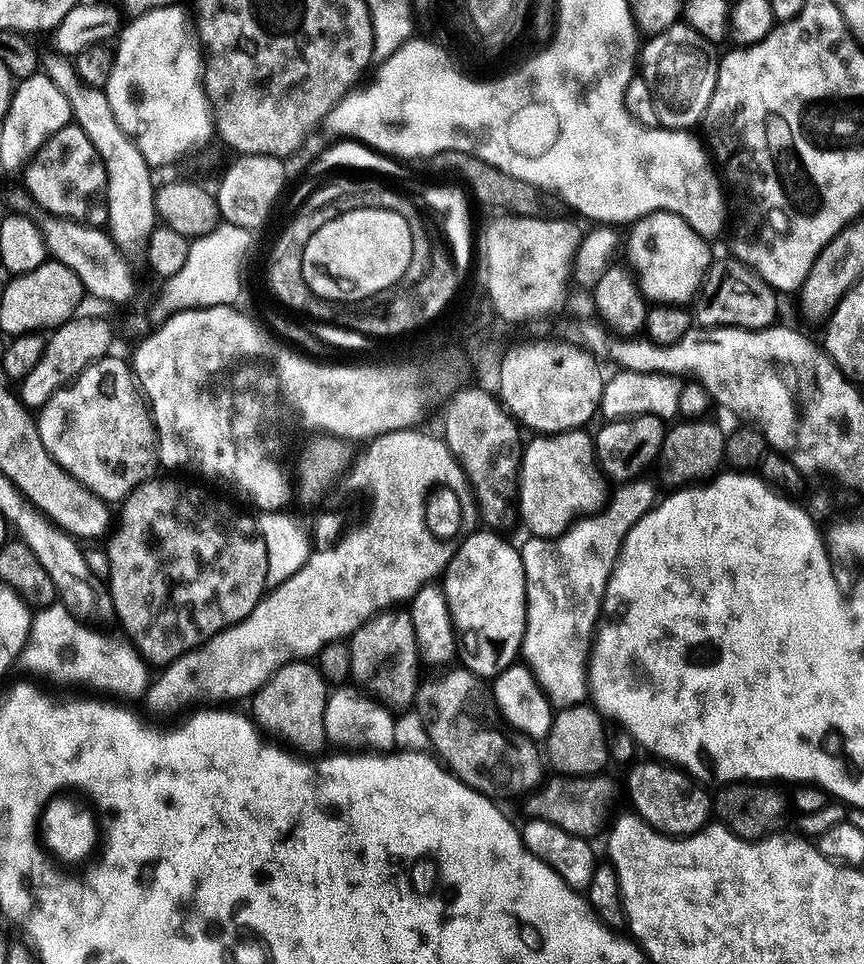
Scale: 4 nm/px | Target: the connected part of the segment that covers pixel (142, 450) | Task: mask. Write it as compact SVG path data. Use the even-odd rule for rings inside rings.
M109 354L96 360L93 364L88 364L77 374L75 380L67 383L64 387L54 393L51 398L45 402L44 407L39 409L36 416L36 425L42 434L42 446L46 446L48 453L54 458L54 462L58 462L58 466L62 466L72 477L78 482L82 482L82 486L86 486L94 494L98 494L105 502L123 502L131 494L139 484L146 483L147 480L153 479L157 475L158 469L158 445L156 442L156 425L152 422L152 413L136 383L135 376L127 359L119 360L116 354Z

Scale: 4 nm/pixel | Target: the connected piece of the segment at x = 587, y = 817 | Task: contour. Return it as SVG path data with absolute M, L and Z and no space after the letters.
M604 774L579 778L553 775L551 777L553 780L545 779L540 787L527 797L527 815L533 820L554 822L554 826L575 836L592 838L600 827L603 829L609 823L610 817L613 815L612 803L616 800L616 788L606 777L607 775Z

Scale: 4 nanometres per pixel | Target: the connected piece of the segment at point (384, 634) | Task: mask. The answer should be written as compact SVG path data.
M389 610L371 616L347 641L350 650L351 683L389 710L404 708L416 699L416 667L421 667L416 649L414 622L406 610Z

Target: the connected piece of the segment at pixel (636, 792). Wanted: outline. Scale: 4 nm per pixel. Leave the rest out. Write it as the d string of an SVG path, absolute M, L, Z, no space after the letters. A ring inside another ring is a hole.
M648 758L645 764L636 762L627 769L628 796L632 799L635 815L644 820L657 832L679 838L700 831L709 823L714 804L705 789L687 772L667 763ZM704 791L704 792L703 792ZM709 812L709 816L708 816Z

